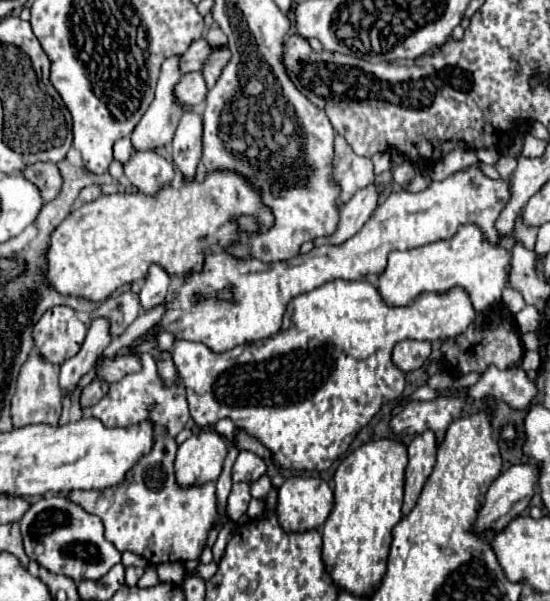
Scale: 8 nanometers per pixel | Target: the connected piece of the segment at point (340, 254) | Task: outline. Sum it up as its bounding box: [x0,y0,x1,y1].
[159,165,511,353]

